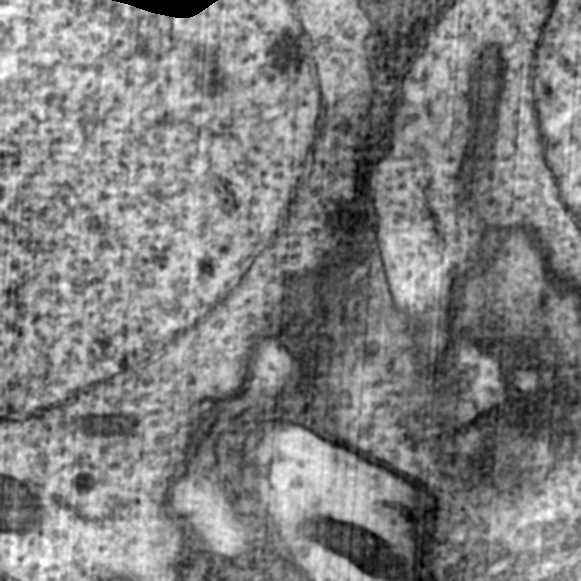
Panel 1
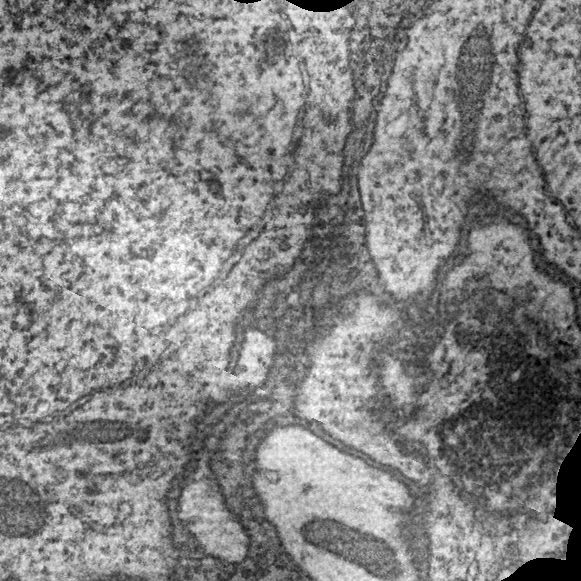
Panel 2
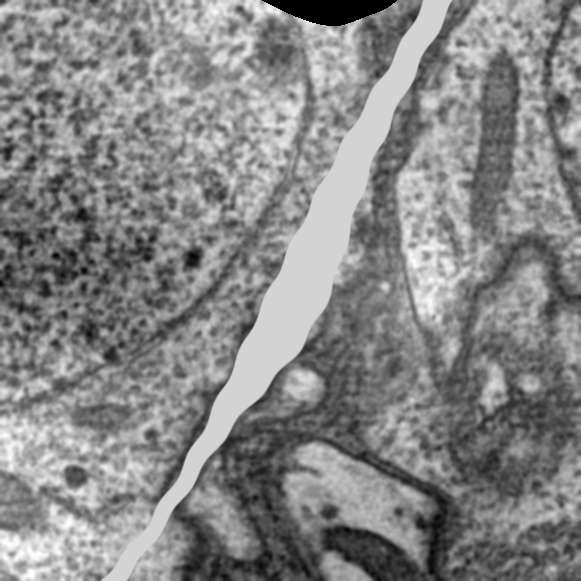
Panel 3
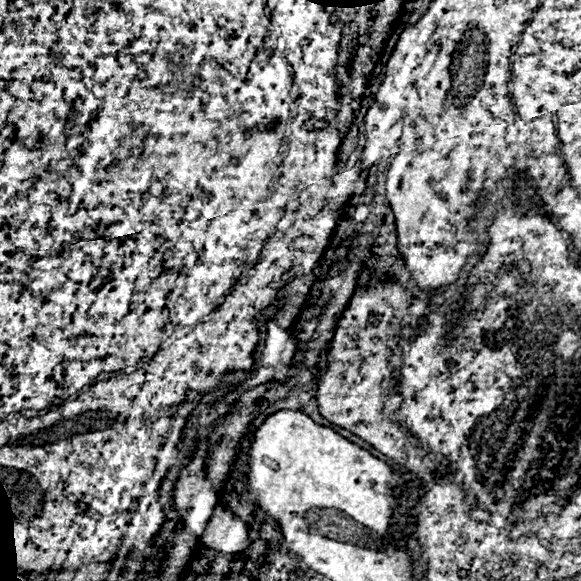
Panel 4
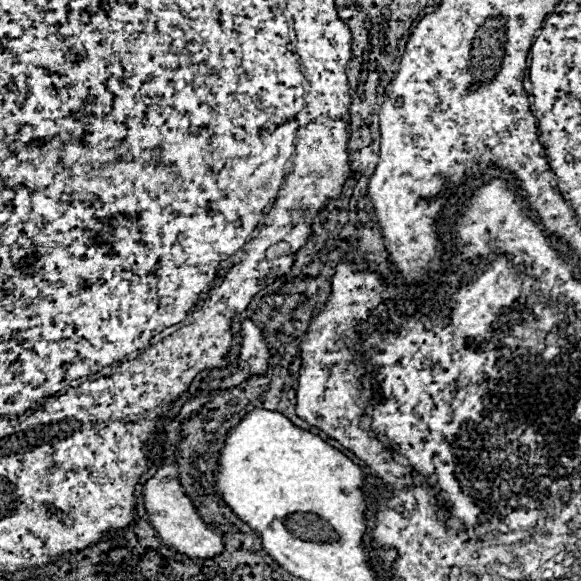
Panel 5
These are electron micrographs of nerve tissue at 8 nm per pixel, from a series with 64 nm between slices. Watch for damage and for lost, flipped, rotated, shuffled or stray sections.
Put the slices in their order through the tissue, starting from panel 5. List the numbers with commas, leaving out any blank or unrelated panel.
5, 4, 2, 1, 3

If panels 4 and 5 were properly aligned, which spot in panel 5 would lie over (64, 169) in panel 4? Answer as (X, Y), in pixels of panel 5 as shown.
(82, 164)

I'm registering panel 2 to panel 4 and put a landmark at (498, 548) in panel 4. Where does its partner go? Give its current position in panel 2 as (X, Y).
(491, 559)

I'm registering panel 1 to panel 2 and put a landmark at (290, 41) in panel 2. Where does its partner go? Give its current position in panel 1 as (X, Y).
(301, 47)

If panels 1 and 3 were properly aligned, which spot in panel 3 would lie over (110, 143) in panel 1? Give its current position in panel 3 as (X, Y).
(101, 137)

